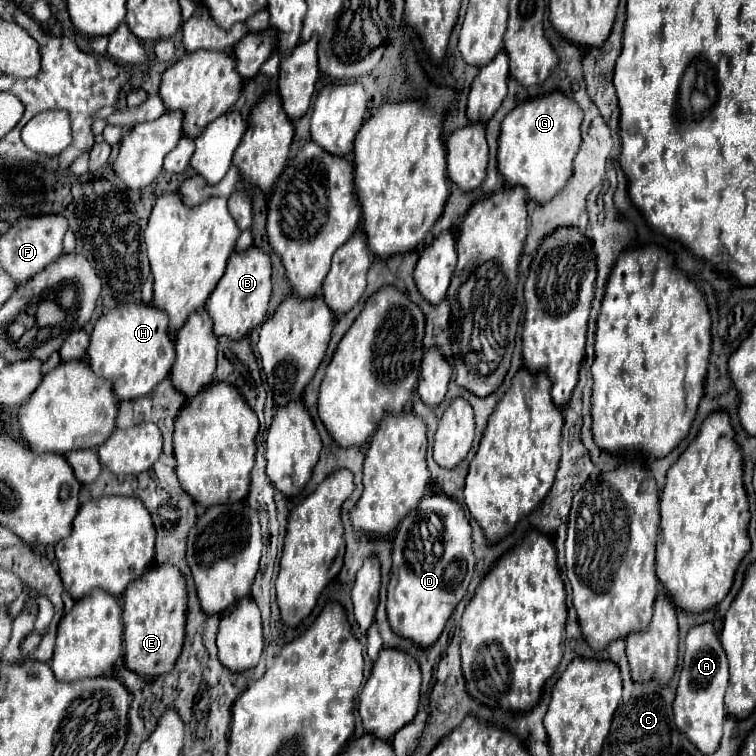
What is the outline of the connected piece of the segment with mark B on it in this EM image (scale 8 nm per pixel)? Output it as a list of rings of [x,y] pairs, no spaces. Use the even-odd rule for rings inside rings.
[[[251,245],[245,251],[233,251],[225,275],[213,289],[209,301],[205,303],[211,319],[213,319],[213,331],[215,335],[227,335],[229,339],[241,339],[247,337],[253,327],[263,323],[267,305],[271,297],[271,259],[269,255],[257,247]]]

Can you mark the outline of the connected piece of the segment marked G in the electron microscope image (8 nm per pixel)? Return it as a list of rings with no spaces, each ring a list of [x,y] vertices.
[[[554,91],[525,100],[517,105],[501,123],[499,137],[499,169],[507,185],[525,187],[527,195],[539,203],[553,199],[573,173],[573,159],[581,145],[583,113],[575,101]]]

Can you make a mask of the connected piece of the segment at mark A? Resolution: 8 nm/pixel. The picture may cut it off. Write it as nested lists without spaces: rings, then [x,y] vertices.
[[[701,623],[691,627],[685,637],[685,657],[679,675],[679,685],[675,691],[673,713],[679,731],[685,733],[687,739],[701,753],[713,753],[723,737],[723,725],[727,719],[723,695],[725,695],[727,679],[729,679],[727,655],[721,645],[719,633],[713,629],[711,623]]]

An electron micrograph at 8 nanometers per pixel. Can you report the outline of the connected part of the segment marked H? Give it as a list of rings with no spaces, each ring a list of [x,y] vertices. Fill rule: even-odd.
[[[127,303],[111,309],[97,319],[87,355],[97,377],[113,381],[115,395],[119,399],[145,397],[165,377],[169,377],[175,361],[175,345],[169,335],[169,317],[165,311],[145,303]]]

